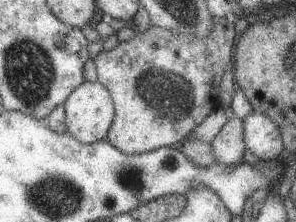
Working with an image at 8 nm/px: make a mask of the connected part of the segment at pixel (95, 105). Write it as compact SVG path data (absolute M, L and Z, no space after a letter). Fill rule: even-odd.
M82 82L62 106L66 133L83 144L105 139L114 108L110 93L100 82Z

